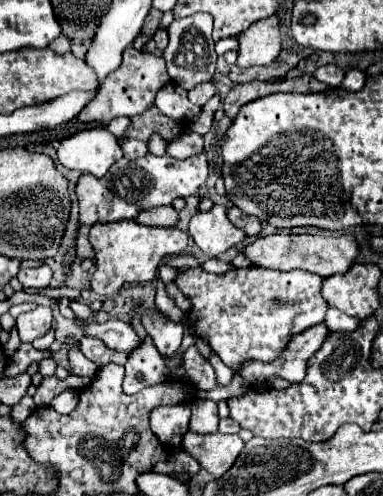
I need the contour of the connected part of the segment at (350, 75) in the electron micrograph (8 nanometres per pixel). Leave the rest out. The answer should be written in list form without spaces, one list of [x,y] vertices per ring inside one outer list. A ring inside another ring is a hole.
[[[349,69],[345,73],[345,79],[343,79],[341,87],[343,89],[349,89],[349,91],[357,91],[357,89],[361,89],[365,85],[365,77],[367,75],[361,69]]]

